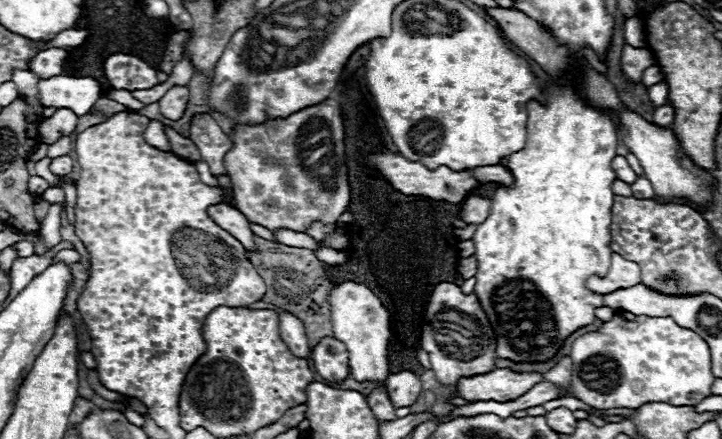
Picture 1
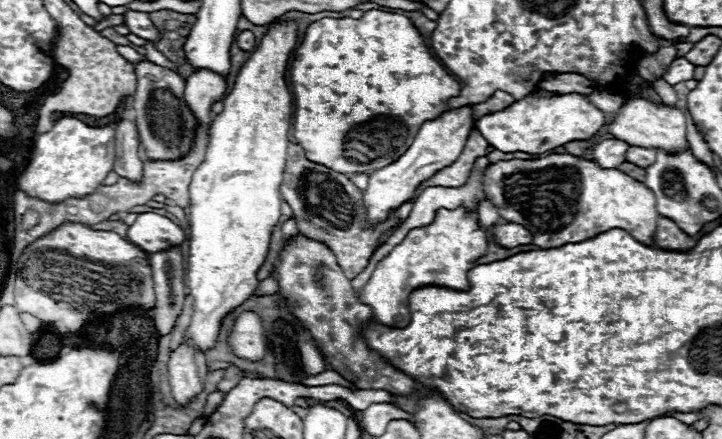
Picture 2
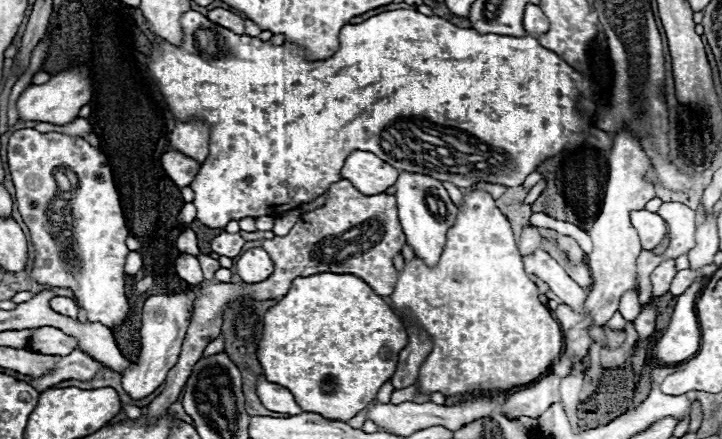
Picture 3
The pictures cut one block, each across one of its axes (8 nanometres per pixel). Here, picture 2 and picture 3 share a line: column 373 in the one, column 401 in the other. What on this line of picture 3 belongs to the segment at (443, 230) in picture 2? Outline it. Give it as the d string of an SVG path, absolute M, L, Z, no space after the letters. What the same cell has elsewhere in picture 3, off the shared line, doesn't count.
M474 190L464 196L464 210L458 210L456 224L448 232L448 242L438 266L428 268L418 258L404 264L390 298L398 314L408 310L412 320L434 340L434 348L424 360L418 378L420 392L424 394L442 392L444 396L466 396L530 384L548 372L552 362L562 354L560 324L550 316L548 308L540 304L536 284L524 272L512 228L488 192Z

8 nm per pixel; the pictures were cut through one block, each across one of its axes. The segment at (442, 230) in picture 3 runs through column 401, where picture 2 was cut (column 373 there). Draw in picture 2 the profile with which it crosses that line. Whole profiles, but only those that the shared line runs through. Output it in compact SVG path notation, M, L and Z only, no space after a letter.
M470 106L448 110L448 112L440 114L436 120L424 122L422 128L418 130L418 136L414 138L412 146L406 150L406 154L402 154L402 158L398 158L390 166L376 170L370 176L368 188L364 190L364 204L366 204L366 210L368 210L366 224L386 220L388 210L398 208L404 200L412 198L416 186L422 180L434 176L438 170L450 166L450 164L454 164L456 158L460 156L460 152L464 150L472 128L474 128L474 118L472 118Z

